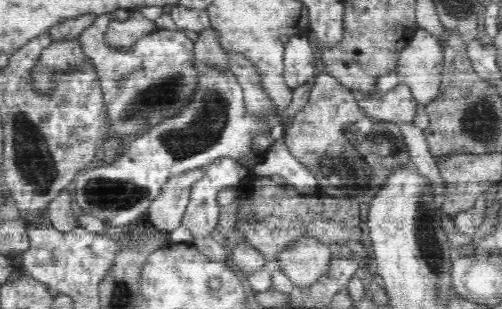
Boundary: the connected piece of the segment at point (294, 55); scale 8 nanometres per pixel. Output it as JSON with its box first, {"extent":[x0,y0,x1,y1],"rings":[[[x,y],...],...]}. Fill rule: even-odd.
{"extent":[284,34,315,89],"rings":[[[293,34],[284,43],[284,72],[285,83],[295,89],[305,85],[315,78],[314,51],[308,35]]]}

